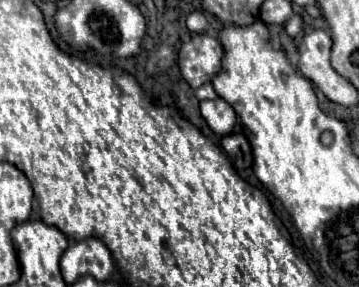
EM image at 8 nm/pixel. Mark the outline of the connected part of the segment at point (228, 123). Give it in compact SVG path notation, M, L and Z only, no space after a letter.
M222 98L214 100L202 100L200 102L200 114L210 126L210 130L218 136L228 136L236 124L236 112L230 108L230 104Z

